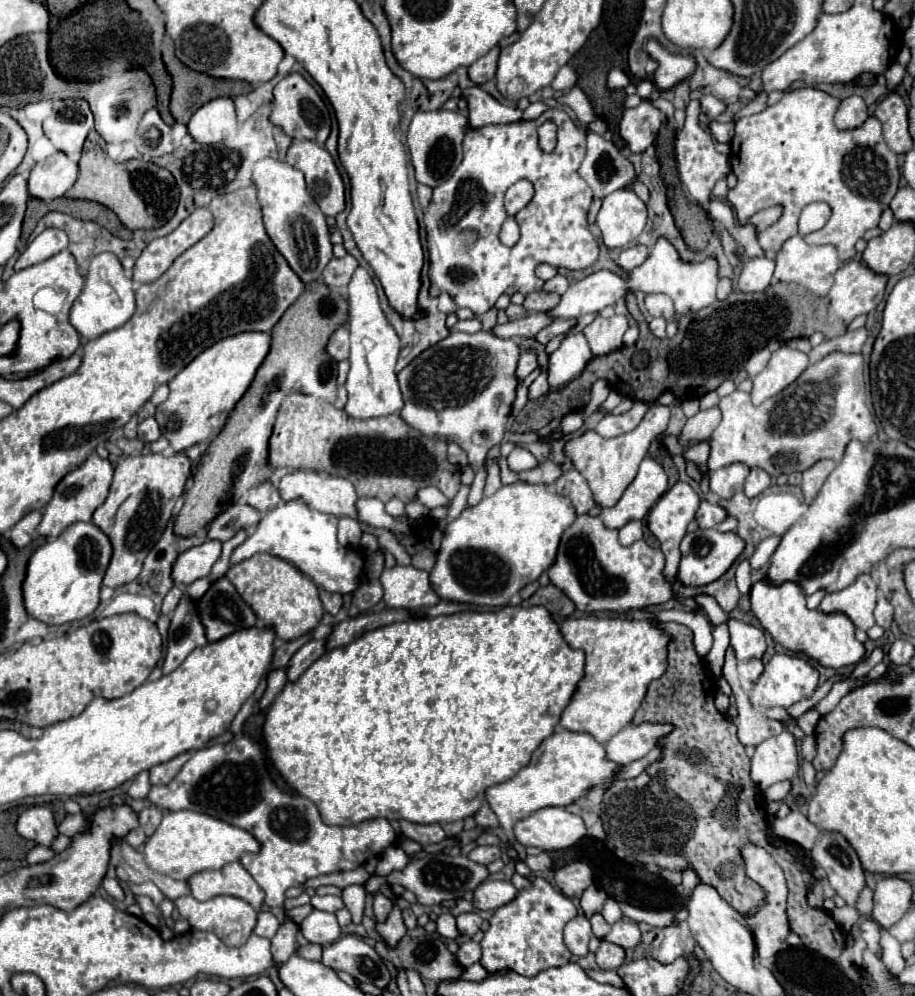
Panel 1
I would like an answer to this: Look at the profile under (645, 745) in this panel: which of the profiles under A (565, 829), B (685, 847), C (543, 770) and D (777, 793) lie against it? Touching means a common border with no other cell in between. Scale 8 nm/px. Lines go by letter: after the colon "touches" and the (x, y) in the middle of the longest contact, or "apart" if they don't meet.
A: apart
B: touches (656, 723)
C: touches (607, 758)
D: apart

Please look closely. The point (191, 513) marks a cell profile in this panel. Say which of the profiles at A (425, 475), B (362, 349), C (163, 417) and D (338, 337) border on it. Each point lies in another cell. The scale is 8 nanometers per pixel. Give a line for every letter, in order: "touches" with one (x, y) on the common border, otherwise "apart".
A: touches (274, 422)
B: touches (348, 307)
C: touches (247, 388)
D: touches (333, 333)

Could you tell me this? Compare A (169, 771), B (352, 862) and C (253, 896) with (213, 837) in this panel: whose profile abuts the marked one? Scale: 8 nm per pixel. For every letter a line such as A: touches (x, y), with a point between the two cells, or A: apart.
A: apart
B: touches (227, 823)
C: touches (211, 869)

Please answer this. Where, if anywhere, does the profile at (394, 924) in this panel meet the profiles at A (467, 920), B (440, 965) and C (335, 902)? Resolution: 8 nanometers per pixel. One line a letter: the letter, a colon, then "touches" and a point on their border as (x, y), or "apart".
A: apart
B: touches (399, 942)
C: apart

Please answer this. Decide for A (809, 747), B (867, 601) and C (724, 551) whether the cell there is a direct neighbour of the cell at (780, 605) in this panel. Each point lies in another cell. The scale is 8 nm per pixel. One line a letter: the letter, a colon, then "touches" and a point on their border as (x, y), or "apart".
A: apart
B: touches (838, 612)
C: apart

